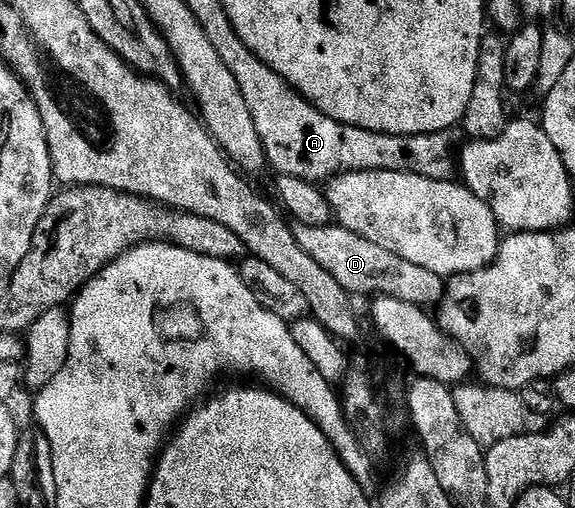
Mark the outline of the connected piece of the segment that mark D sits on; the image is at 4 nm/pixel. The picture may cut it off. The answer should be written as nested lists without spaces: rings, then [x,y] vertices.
[[[337,223],[324,227],[295,224],[293,230],[296,243],[300,243],[300,247],[304,247],[304,251],[308,251],[308,255],[312,255],[312,259],[351,295],[370,293],[374,297],[391,297],[423,307],[435,306],[442,299],[444,278],[436,275],[436,271],[416,267],[416,263],[408,263],[408,259],[400,259],[400,255],[392,255],[392,251],[384,251],[384,247],[376,247],[376,243],[368,243],[368,239]]]

